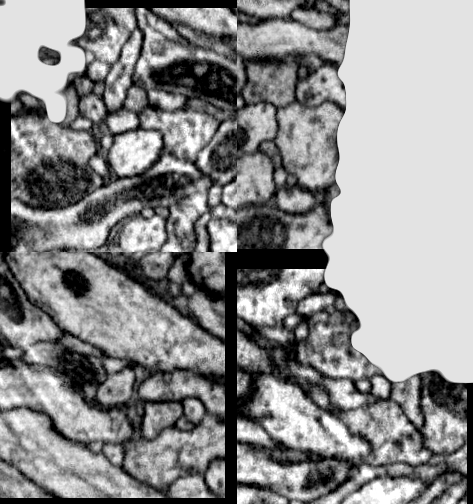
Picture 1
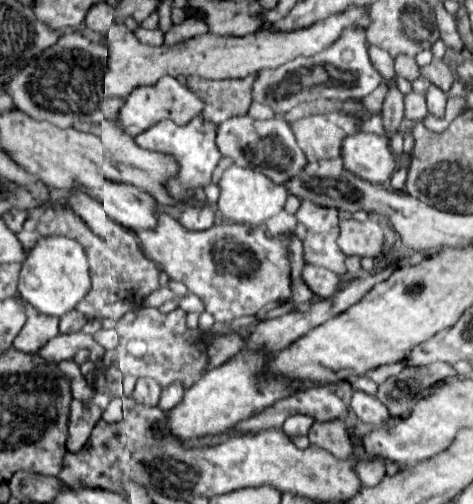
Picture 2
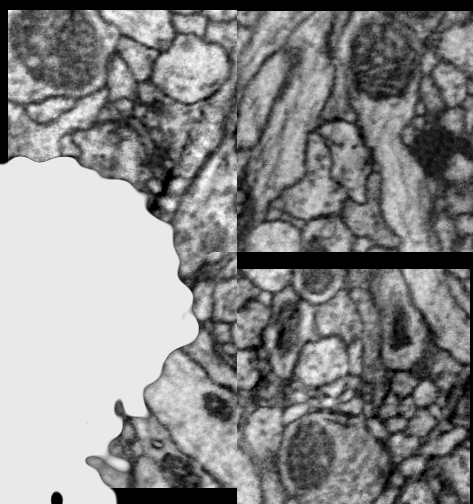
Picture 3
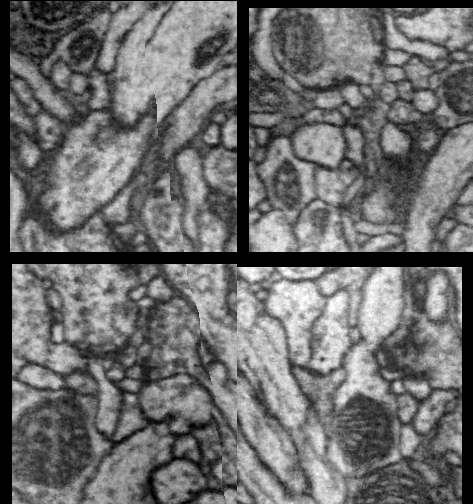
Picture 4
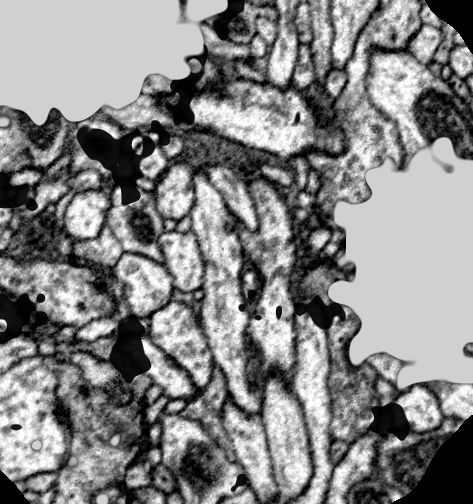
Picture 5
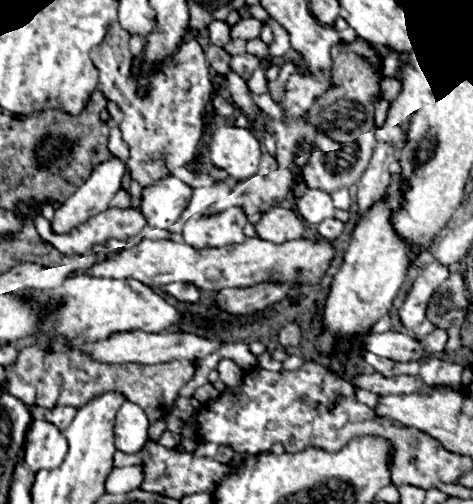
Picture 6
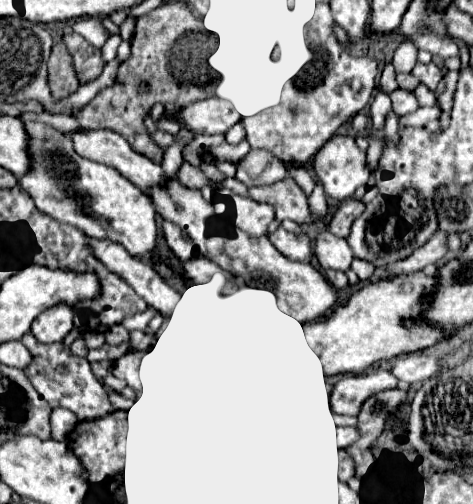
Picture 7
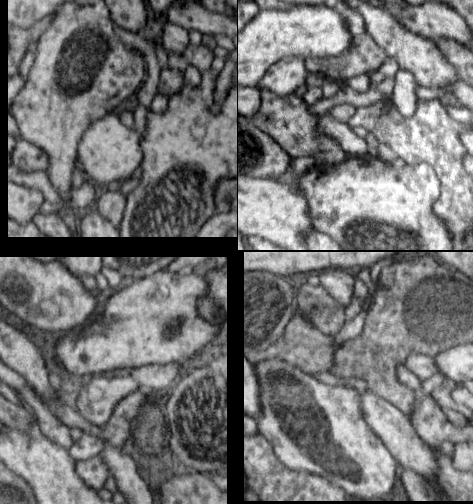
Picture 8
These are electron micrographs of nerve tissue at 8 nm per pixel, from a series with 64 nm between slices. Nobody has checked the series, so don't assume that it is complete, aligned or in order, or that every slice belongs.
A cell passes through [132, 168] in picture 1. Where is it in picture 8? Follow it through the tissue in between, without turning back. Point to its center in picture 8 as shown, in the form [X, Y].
[110, 152]

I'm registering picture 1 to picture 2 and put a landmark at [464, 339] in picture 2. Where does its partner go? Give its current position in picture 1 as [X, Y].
[22, 323]

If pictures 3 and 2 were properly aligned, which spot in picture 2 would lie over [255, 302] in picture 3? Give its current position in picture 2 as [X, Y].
[290, 216]

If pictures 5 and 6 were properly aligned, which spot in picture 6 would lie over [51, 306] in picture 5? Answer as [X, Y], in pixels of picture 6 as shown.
[150, 107]

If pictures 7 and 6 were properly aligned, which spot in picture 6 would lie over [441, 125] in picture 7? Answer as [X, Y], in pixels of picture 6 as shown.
[286, 59]

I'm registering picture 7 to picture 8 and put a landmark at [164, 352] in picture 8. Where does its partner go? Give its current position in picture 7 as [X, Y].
[411, 348]

